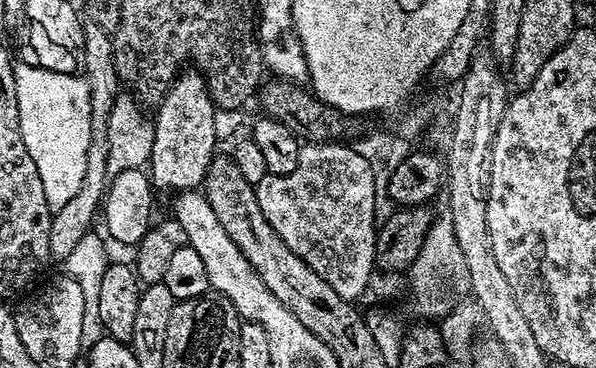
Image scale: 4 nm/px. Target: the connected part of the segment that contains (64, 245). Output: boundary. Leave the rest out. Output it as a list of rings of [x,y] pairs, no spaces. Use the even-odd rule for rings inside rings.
[[[95,85],[88,88],[90,91],[90,141],[89,151],[86,152],[85,178],[82,179],[81,188],[77,194],[73,195],[65,207],[56,210],[52,216],[49,249],[50,255],[54,260],[66,261],[71,253],[76,251],[81,242],[86,238],[86,231],[93,221],[93,217],[102,206],[106,196],[107,186],[111,174],[108,171],[109,141],[108,123],[111,111],[116,101],[95,101]]]

